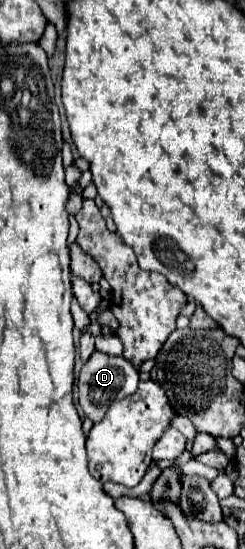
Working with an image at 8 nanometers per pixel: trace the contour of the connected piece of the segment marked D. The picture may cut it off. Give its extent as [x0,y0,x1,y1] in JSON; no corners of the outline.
[78,351,138,423]

